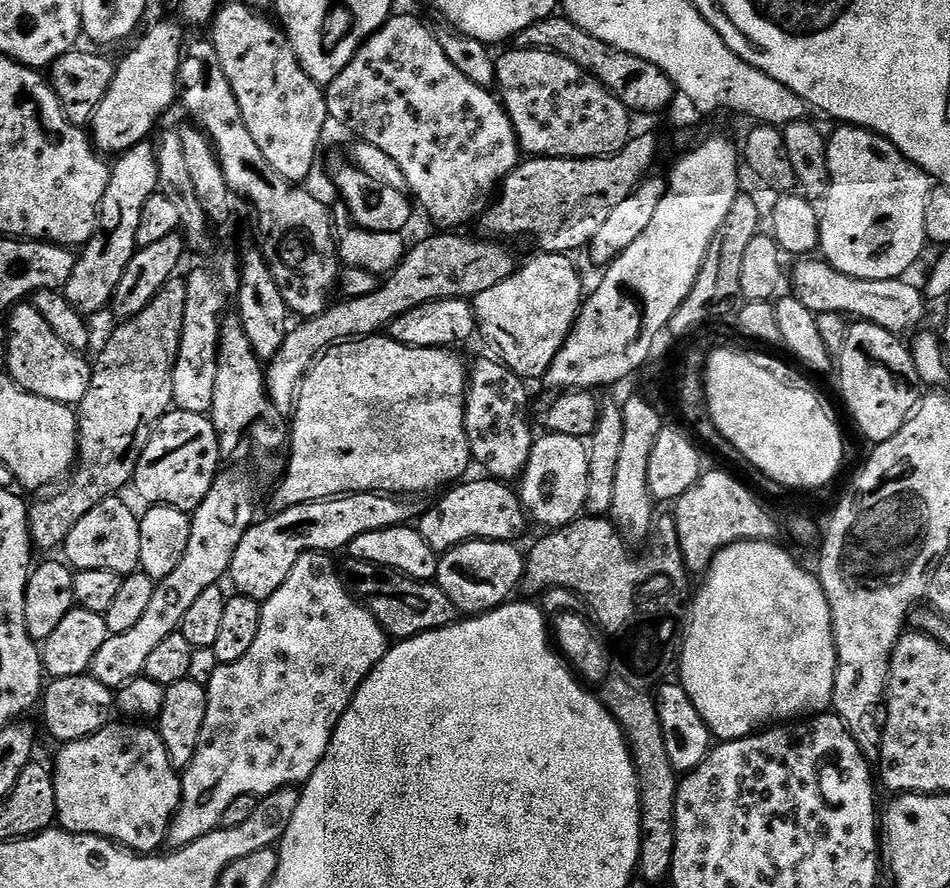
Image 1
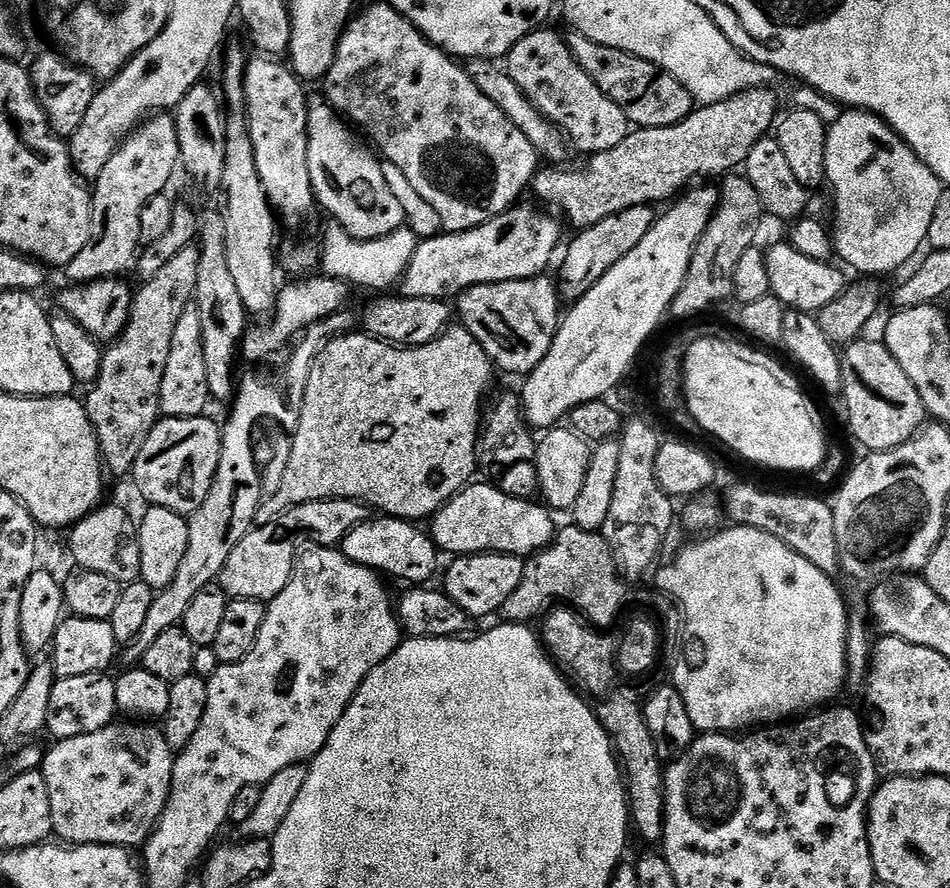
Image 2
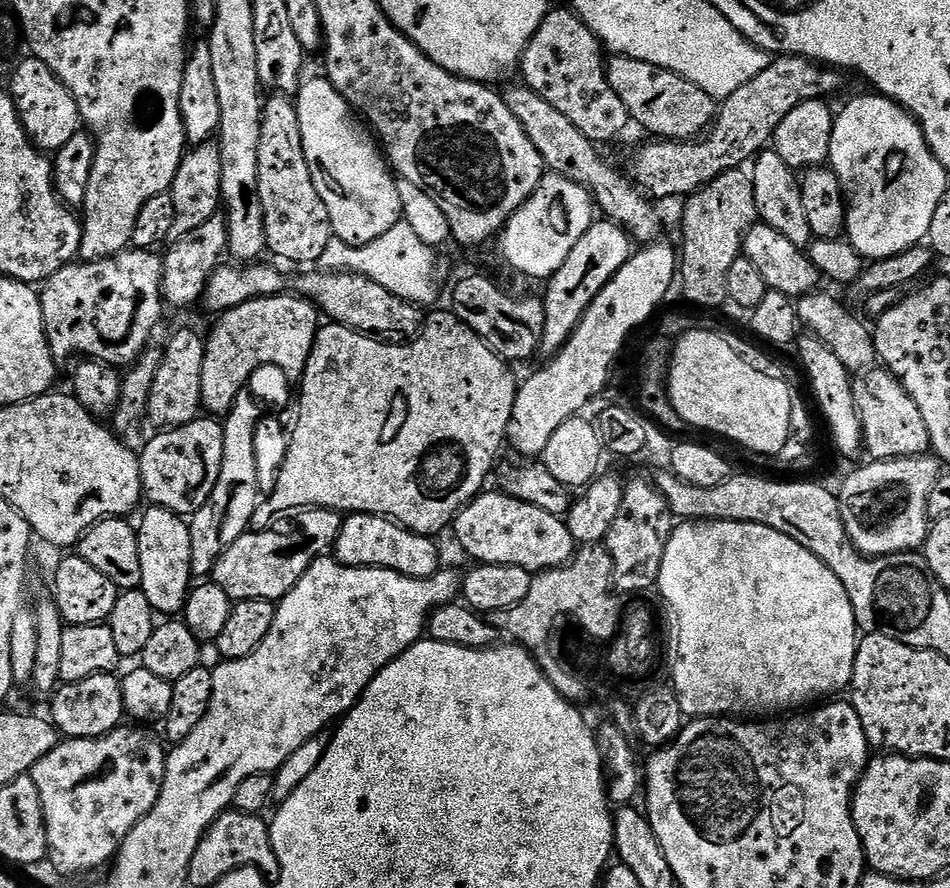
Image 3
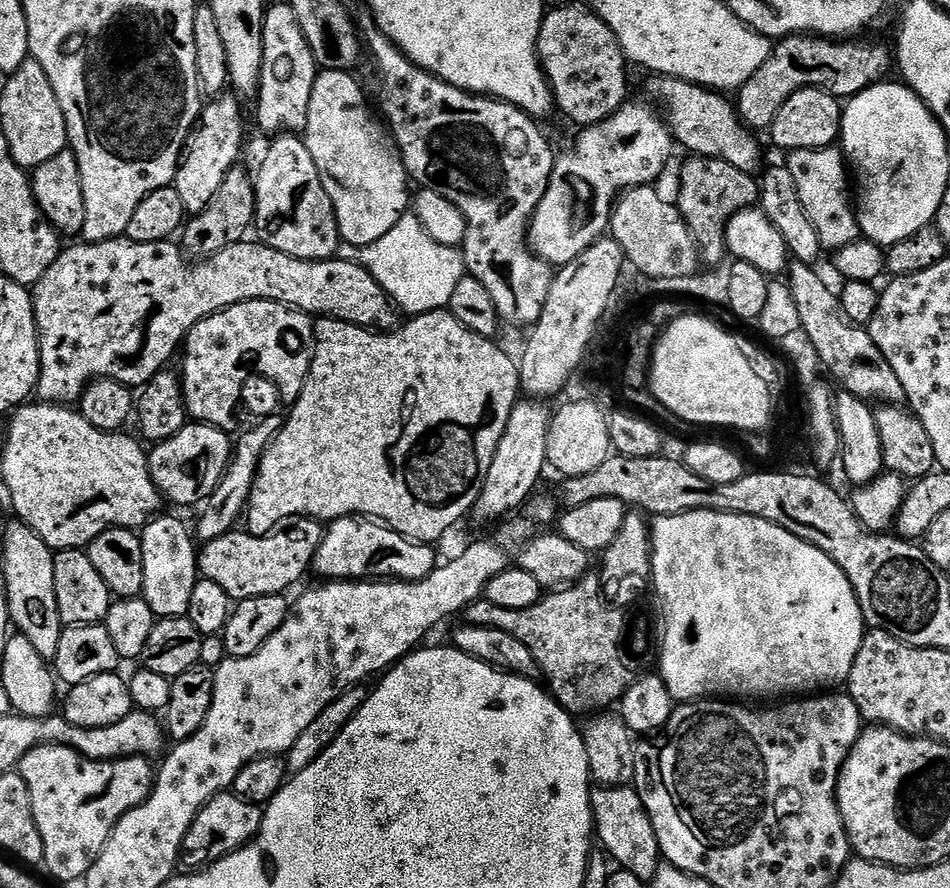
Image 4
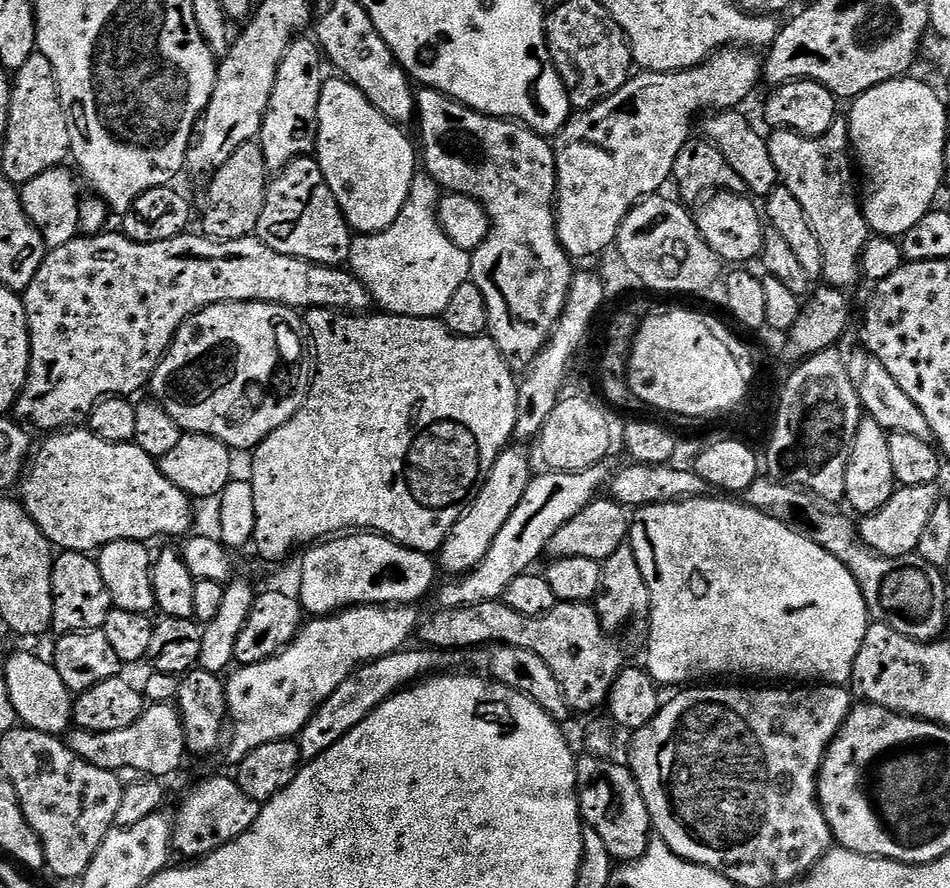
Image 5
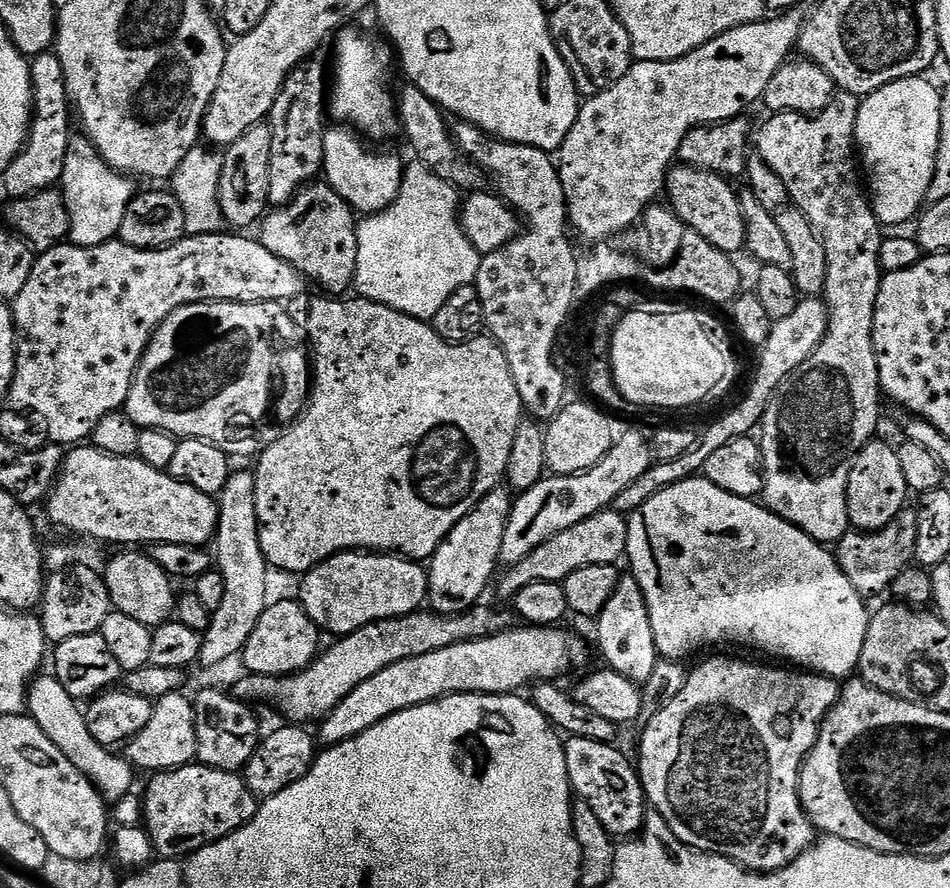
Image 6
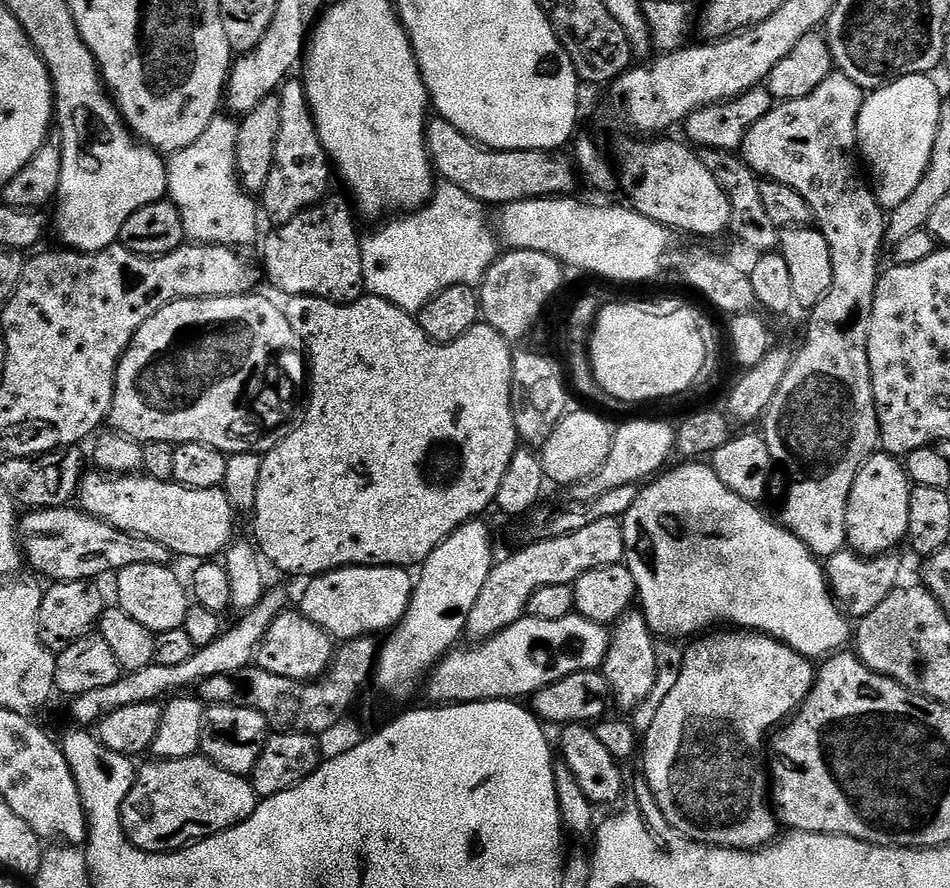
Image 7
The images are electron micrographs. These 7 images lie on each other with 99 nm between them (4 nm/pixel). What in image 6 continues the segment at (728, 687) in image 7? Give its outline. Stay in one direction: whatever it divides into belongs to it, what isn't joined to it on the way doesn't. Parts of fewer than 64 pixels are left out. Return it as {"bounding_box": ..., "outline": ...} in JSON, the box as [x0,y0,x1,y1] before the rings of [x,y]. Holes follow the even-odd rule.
{"bounding_box":[638,656,842,872],"outline":[[[712,656],[704,660],[684,680],[684,685],[672,696],[665,708],[660,708],[652,716],[652,721],[640,736],[640,760],[638,771],[644,787],[647,803],[668,824],[668,828],[688,848],[698,852],[713,852],[715,856],[725,856],[749,872],[777,872],[790,862],[794,862],[807,848],[811,848],[818,833],[810,818],[804,812],[800,801],[800,767],[810,754],[814,742],[820,736],[820,727],[826,714],[838,702],[842,687],[839,679],[822,676],[807,670],[789,670],[784,666],[771,668],[768,664],[755,664],[752,660],[735,660],[732,656]]]}

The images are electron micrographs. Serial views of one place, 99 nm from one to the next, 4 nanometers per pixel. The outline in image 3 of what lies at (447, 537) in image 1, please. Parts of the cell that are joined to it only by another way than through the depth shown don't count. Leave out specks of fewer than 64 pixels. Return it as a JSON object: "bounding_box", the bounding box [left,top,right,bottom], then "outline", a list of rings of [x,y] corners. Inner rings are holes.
{"bounding_box":[450,490,578,574],"outline":[[[485,490],[460,509],[450,525],[450,532],[456,535],[461,550],[472,562],[518,566],[533,574],[567,564],[578,547],[565,517],[546,514],[546,510],[505,496],[499,490]]]}

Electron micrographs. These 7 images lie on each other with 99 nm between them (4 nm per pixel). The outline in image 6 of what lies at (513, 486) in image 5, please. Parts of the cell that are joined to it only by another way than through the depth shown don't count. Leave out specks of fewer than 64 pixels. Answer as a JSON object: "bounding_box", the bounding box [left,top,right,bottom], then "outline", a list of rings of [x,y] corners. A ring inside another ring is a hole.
{"bounding_box":[427,486,514,612],"outline":[[[501,486],[486,494],[478,506],[438,546],[427,565],[428,598],[427,603],[433,612],[464,612],[485,599],[484,591],[488,583],[497,575],[500,564],[502,538],[508,525],[508,515],[512,513],[514,496],[507,487]]]}

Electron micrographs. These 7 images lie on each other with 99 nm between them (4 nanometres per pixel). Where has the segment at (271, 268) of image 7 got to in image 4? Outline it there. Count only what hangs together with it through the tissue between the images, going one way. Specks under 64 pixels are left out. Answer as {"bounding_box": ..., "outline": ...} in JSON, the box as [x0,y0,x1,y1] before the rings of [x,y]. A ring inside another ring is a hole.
{"bounding_box":[255,134,342,260],"outline":[[[280,134],[268,148],[260,169],[255,169],[256,219],[259,243],[299,260],[330,260],[342,248],[334,202],[322,186],[310,150],[296,134]]]}

